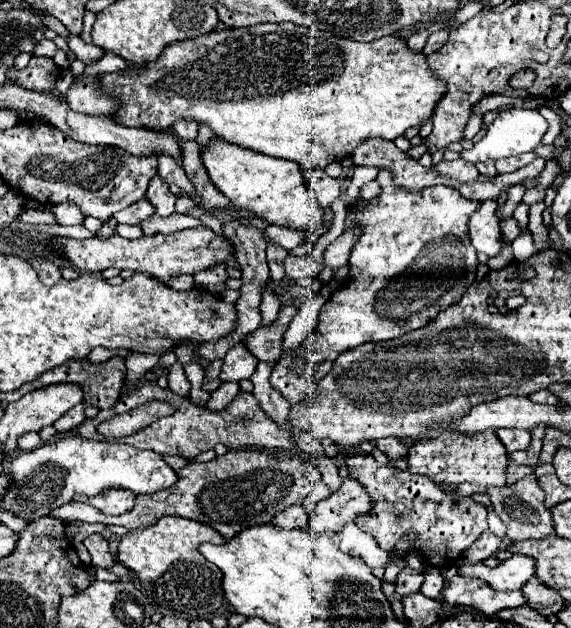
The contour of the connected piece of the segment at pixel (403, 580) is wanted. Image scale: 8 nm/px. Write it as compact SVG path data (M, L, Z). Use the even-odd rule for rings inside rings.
M404 568L398 578L396 578L396 592L400 596L410 596L410 594L416 594L420 590L424 582L424 572L420 570L412 570L412 568Z

